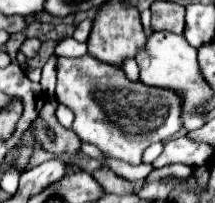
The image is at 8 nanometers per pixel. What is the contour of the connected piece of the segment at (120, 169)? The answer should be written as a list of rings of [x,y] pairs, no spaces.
[[[106,158],[110,170],[114,170],[118,176],[124,176],[128,180],[140,180],[140,178],[146,178],[154,166],[152,164],[138,164],[138,166],[132,166],[132,164],[122,164],[120,160],[112,160],[112,158]]]

